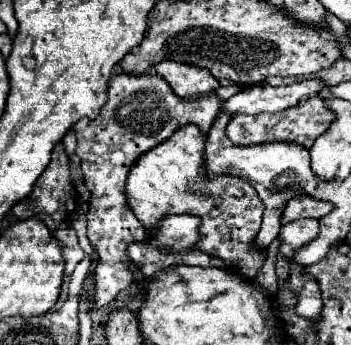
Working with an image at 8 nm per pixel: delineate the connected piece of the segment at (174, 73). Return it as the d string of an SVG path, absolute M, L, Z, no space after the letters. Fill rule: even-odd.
M162 60L156 66L156 72L168 80L172 90L180 98L196 98L196 96L206 96L212 94L220 84L212 74L204 68L174 62L174 60Z

